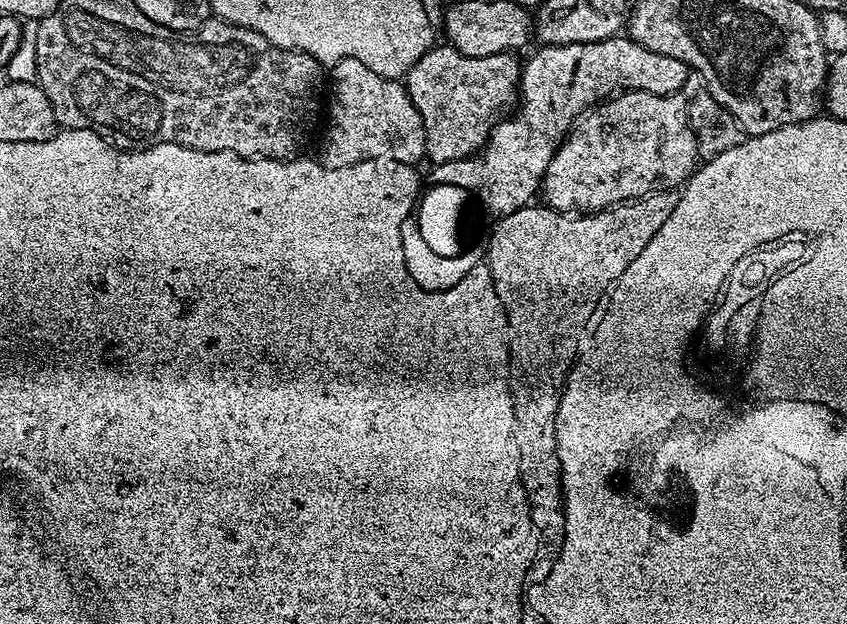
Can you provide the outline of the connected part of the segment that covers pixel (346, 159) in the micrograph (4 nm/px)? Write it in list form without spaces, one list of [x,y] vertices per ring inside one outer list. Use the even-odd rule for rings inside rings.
[[[342,58],[336,64],[331,65],[330,68],[330,92],[332,88],[332,129],[329,130],[328,133],[324,136],[324,141],[320,144],[320,156],[318,155],[318,163],[322,166],[326,166],[327,168],[341,168],[342,166],[354,166],[358,162],[366,162],[367,160],[397,160],[398,162],[402,162],[403,164],[410,164],[413,166],[419,165],[419,160],[422,161],[425,159],[426,156],[426,138],[424,137],[424,127],[422,126],[422,118],[418,114],[418,110],[414,106],[414,102],[410,98],[410,94],[408,93],[407,87],[400,80],[391,80],[390,78],[382,78],[382,74],[374,74],[374,70],[370,70],[367,68],[362,62],[358,62],[354,58]]]

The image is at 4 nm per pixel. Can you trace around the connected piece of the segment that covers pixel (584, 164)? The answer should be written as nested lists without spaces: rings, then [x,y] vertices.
[[[621,92],[615,98],[609,98],[593,107],[573,127],[572,131],[564,137],[563,144],[554,154],[554,158],[550,162],[550,166],[544,172],[542,181],[542,196],[545,196],[547,203],[551,207],[569,214],[579,210],[581,213],[599,212],[605,208],[610,208],[625,202],[639,200],[643,197],[652,195],[653,192],[667,192],[676,190],[687,181],[688,177],[696,171],[698,167],[698,157],[700,151],[696,145],[696,135],[688,121],[688,103],[685,102],[683,95],[663,96],[662,94],[650,94],[649,92]]]

